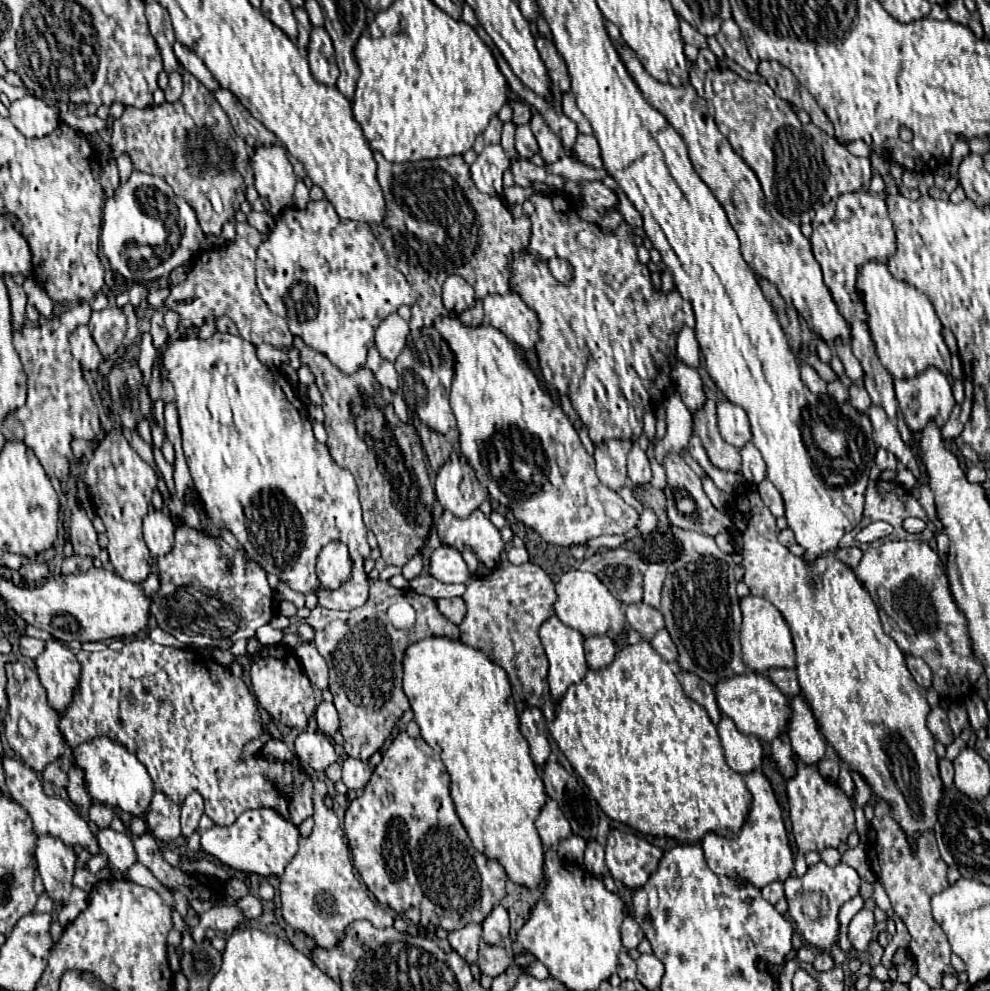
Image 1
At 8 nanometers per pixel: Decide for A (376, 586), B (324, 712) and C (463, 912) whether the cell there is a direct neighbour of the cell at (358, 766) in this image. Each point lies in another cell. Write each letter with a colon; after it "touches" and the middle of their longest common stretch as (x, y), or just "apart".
A: touches (358, 758)
B: apart
C: touches (369, 777)

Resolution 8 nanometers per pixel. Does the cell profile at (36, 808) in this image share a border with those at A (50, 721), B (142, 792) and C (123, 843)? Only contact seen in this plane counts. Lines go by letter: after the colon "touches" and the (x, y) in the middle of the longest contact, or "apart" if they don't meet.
A: touches (26, 763)
B: apart
C: touches (97, 842)

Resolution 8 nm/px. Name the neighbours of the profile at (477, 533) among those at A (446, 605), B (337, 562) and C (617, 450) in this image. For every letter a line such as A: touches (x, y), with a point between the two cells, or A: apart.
A: apart
B: apart
C: apart

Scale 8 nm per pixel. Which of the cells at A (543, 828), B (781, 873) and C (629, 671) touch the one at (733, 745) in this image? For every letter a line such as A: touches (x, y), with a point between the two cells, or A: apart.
A: apart
B: touches (752, 770)
C: touches (724, 753)

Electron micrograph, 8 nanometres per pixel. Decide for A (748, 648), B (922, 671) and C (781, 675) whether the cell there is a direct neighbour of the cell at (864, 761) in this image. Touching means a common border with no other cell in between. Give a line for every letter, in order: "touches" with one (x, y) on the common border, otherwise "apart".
A: touches (785, 622)
B: touches (912, 676)
C: touches (797, 680)

